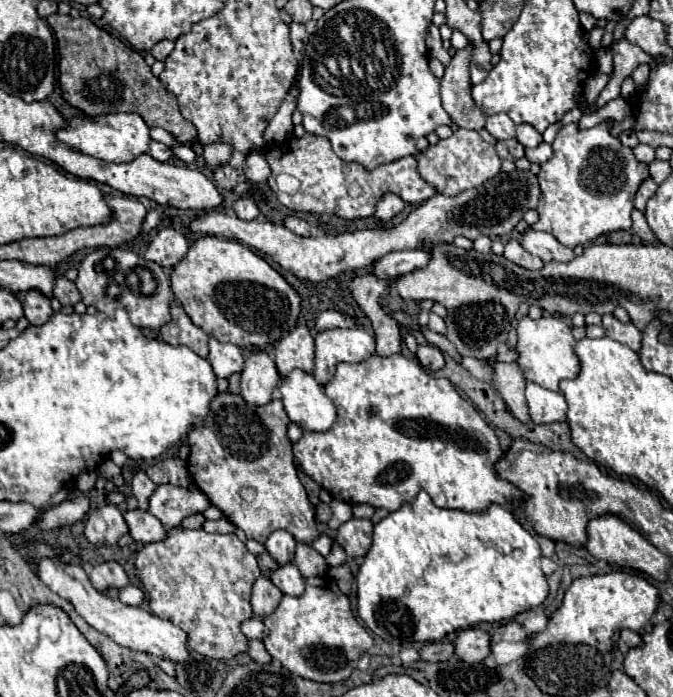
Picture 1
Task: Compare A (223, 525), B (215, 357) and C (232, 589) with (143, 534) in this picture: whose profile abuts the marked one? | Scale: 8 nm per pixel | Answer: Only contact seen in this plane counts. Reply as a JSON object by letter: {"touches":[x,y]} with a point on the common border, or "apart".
{"A":"apart","B":"apart","C":{"touches":[155,541]}}

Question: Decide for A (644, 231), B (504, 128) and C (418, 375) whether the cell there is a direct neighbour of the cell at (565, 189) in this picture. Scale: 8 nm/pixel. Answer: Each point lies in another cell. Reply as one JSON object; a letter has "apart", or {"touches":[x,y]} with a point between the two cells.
{"A":{"touches":[631,219]},"B":"apart","C":"apart"}

